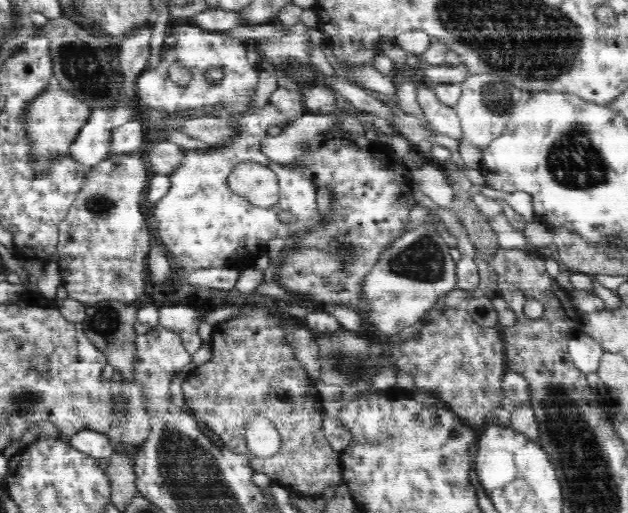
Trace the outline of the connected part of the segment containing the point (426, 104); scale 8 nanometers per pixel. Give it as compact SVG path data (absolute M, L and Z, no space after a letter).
M425 83L414 85L418 93L417 104L428 124L440 134L460 140L462 129L455 107L451 108L441 103L433 89L425 86Z

